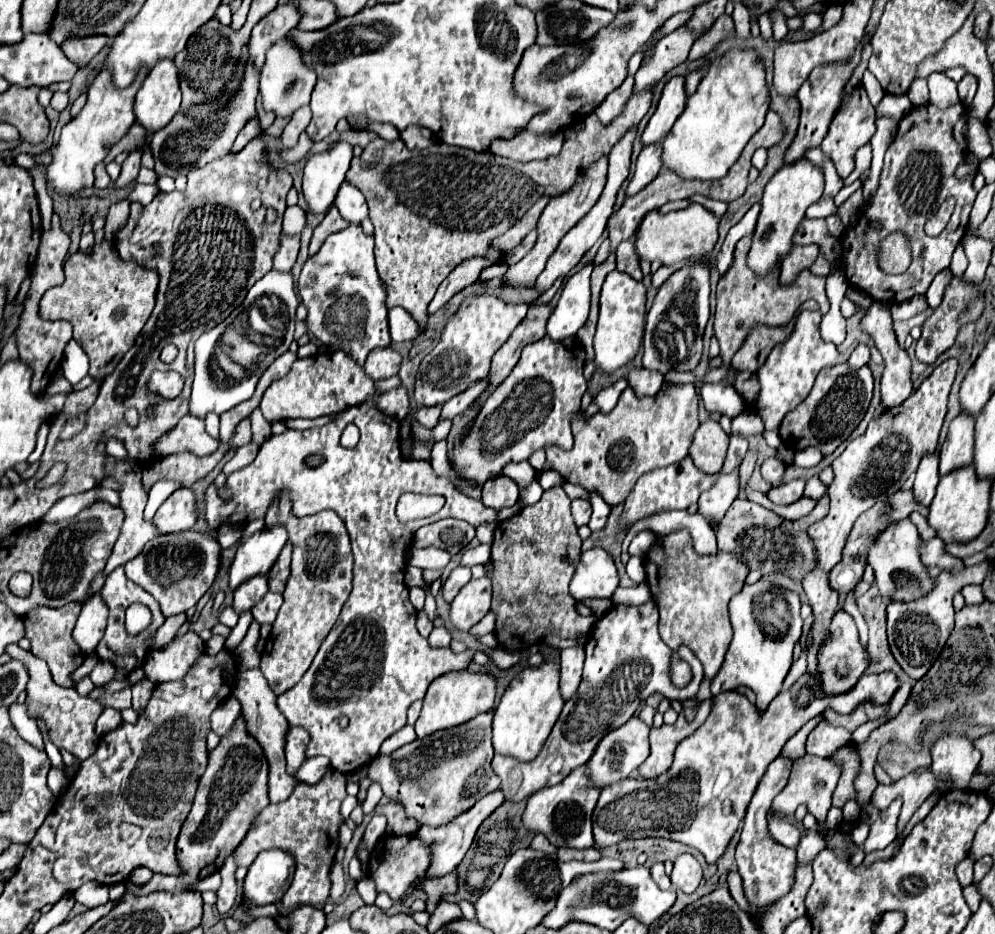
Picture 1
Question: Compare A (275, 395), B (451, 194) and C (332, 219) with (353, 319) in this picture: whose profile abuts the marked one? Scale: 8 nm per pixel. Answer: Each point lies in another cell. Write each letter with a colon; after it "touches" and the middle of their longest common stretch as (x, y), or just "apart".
A: touches (351, 356)
B: touches (378, 274)
C: touches (327, 237)

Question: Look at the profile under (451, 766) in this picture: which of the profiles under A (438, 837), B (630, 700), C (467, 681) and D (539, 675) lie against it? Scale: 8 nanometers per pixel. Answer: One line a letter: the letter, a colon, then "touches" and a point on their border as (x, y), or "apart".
A: touches (460, 814)
B: touches (495, 773)
C: touches (454, 726)
D: touches (491, 730)

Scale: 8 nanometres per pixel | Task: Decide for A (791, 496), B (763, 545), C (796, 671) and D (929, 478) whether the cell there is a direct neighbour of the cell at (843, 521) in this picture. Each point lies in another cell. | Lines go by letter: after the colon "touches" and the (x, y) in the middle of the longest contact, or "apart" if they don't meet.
A: apart
B: touches (813, 539)
C: touches (806, 660)
D: touches (922, 458)

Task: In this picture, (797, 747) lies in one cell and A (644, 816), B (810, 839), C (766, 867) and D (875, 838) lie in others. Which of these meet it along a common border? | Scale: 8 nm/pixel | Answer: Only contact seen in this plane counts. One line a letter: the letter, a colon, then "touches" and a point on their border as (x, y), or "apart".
A: touches (796, 732)
B: apart
C: touches (787, 756)
D: apart

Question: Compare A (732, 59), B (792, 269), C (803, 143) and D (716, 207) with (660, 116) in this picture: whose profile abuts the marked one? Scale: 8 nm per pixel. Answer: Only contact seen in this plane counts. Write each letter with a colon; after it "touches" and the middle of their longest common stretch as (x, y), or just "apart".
A: touches (676, 120)
B: apart
C: apart
D: apart

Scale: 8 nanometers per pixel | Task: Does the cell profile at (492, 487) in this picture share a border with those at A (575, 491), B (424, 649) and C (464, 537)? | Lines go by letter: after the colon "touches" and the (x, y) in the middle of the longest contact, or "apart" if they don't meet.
A: apart
B: touches (488, 506)
C: apart

